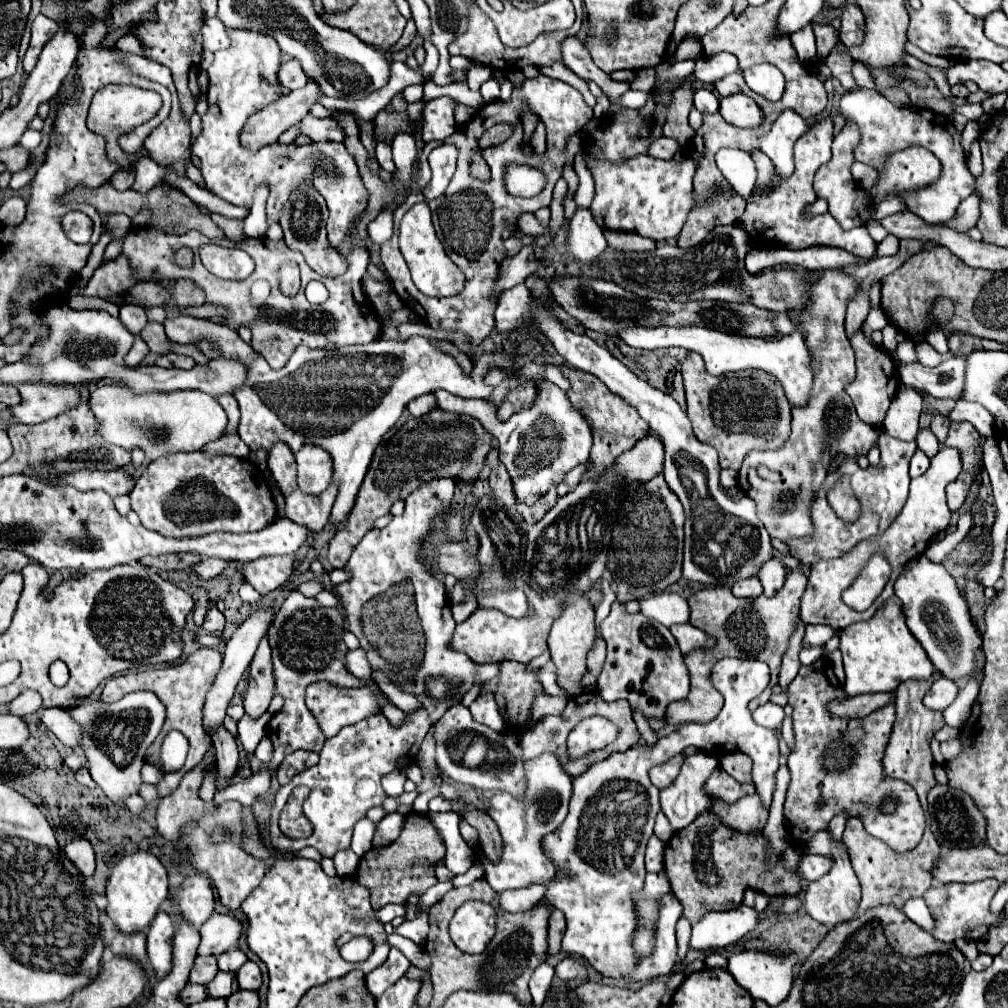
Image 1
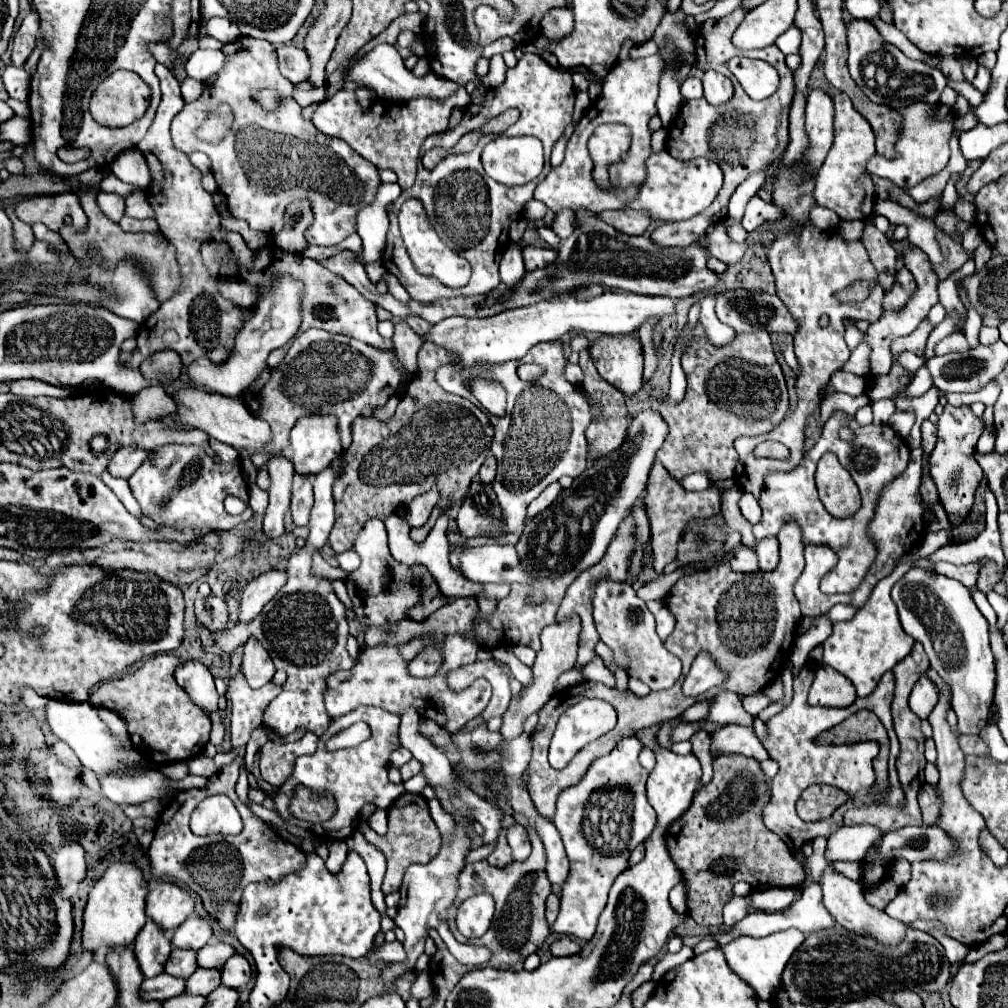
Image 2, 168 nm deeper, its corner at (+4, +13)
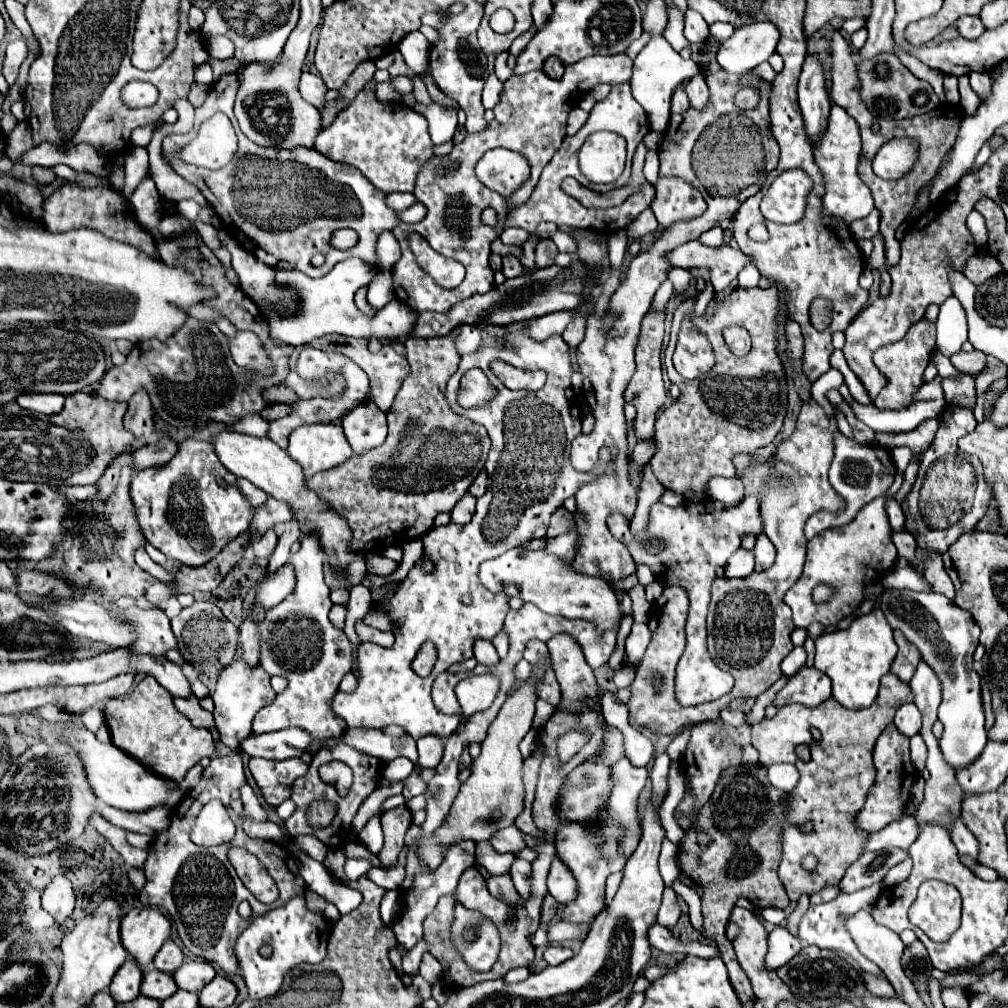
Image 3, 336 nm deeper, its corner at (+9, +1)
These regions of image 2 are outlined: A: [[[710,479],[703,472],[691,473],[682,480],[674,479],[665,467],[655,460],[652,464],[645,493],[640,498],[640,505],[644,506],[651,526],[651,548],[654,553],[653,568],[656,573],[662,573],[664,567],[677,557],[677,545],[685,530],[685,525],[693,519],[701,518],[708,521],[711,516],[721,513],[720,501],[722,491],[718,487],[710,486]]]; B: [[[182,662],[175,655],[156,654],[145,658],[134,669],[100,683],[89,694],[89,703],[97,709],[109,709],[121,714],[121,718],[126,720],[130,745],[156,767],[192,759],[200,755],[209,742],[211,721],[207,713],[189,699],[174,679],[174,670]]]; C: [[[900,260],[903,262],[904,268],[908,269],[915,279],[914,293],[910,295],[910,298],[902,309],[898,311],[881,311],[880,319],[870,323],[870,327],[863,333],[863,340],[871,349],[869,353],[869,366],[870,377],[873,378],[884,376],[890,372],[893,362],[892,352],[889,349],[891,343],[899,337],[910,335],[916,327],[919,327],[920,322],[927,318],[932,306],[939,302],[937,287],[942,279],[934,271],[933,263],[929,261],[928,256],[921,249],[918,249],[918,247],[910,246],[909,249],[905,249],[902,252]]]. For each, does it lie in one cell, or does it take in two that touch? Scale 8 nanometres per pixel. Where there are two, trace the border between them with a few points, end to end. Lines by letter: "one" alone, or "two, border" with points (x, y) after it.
A: two, border (679, 480), (679, 484), (686, 490), (702, 490), (710, 486)
B: one
C: one

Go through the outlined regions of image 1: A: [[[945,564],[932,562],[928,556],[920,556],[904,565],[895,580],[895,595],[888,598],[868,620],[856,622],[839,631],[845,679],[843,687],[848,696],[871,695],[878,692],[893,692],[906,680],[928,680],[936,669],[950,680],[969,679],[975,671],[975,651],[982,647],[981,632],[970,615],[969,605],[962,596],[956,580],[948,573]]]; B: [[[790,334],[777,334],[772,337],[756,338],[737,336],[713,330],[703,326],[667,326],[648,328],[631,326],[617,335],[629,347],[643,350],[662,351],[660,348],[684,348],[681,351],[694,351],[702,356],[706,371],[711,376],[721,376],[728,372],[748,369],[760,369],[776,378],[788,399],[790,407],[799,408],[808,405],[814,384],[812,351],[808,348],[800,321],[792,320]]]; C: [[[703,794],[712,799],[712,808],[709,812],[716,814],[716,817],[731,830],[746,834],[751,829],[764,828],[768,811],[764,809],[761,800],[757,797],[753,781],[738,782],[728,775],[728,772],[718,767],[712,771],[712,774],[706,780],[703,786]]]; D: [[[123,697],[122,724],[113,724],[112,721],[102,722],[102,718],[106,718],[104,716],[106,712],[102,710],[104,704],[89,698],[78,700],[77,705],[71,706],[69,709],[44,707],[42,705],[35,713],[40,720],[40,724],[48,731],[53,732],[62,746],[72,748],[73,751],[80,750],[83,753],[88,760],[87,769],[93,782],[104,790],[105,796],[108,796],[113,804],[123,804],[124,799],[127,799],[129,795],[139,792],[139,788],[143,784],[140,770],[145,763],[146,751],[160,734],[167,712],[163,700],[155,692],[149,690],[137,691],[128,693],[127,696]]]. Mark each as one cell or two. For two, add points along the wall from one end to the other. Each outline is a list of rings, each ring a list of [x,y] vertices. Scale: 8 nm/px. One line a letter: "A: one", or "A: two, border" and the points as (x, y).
A: two, border (894, 595), (902, 605), (909, 631), (921, 645), (935, 668)
B: one
C: two, border (756, 794), (746, 795), (730, 806), (727, 806), (720, 800), (712, 800)
D: two, border (69, 709), (70, 716), (82, 731), (79, 739), (79, 749)

